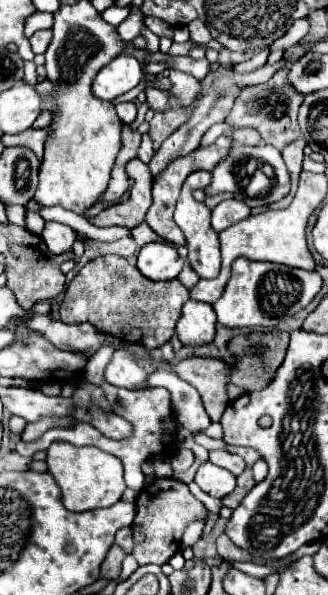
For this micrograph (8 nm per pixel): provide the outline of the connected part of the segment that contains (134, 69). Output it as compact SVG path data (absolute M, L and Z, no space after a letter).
M120 54L106 64L92 82L92 92L98 100L112 102L130 92L142 78L142 66L134 56Z

